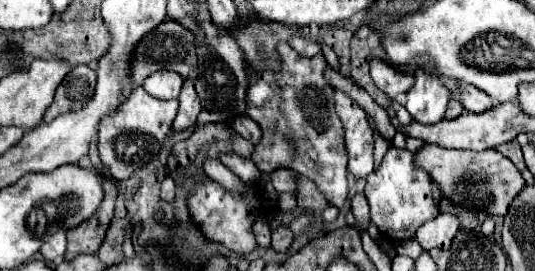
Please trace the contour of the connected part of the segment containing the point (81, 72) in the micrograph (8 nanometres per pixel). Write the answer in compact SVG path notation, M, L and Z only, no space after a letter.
M87 65L73 67L67 73L67 77L61 81L61 85L57 87L55 99L53 99L51 107L47 109L43 123L51 123L61 113L79 111L93 97L95 81L97 81L97 73L93 69L89 69Z

